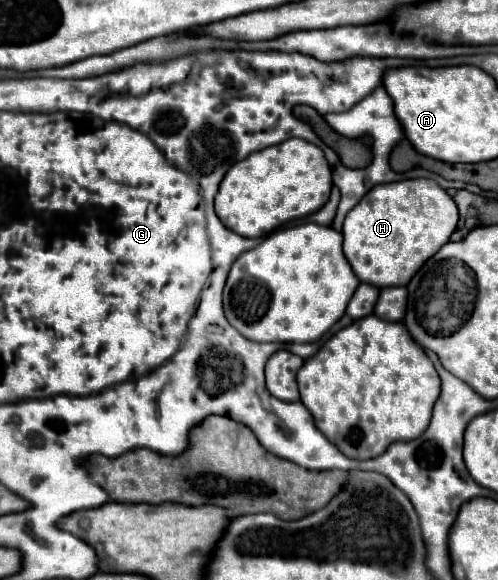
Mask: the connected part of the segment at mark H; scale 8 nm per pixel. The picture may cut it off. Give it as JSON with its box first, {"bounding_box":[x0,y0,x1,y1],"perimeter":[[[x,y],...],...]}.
{"bounding_box":[344,179,458,287],"perimeter":[[[408,179],[376,185],[346,215],[344,255],[356,277],[374,287],[408,285],[412,275],[450,241],[458,223],[454,199],[432,179]]]}

